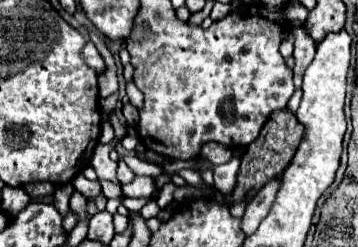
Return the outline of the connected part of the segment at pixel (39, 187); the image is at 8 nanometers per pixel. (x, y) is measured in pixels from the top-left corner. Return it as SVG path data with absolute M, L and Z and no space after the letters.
M36 182L36 184L26 184L24 190L32 198L38 198L38 196L44 196L44 194L52 194L54 192L54 184L50 184L50 182Z

